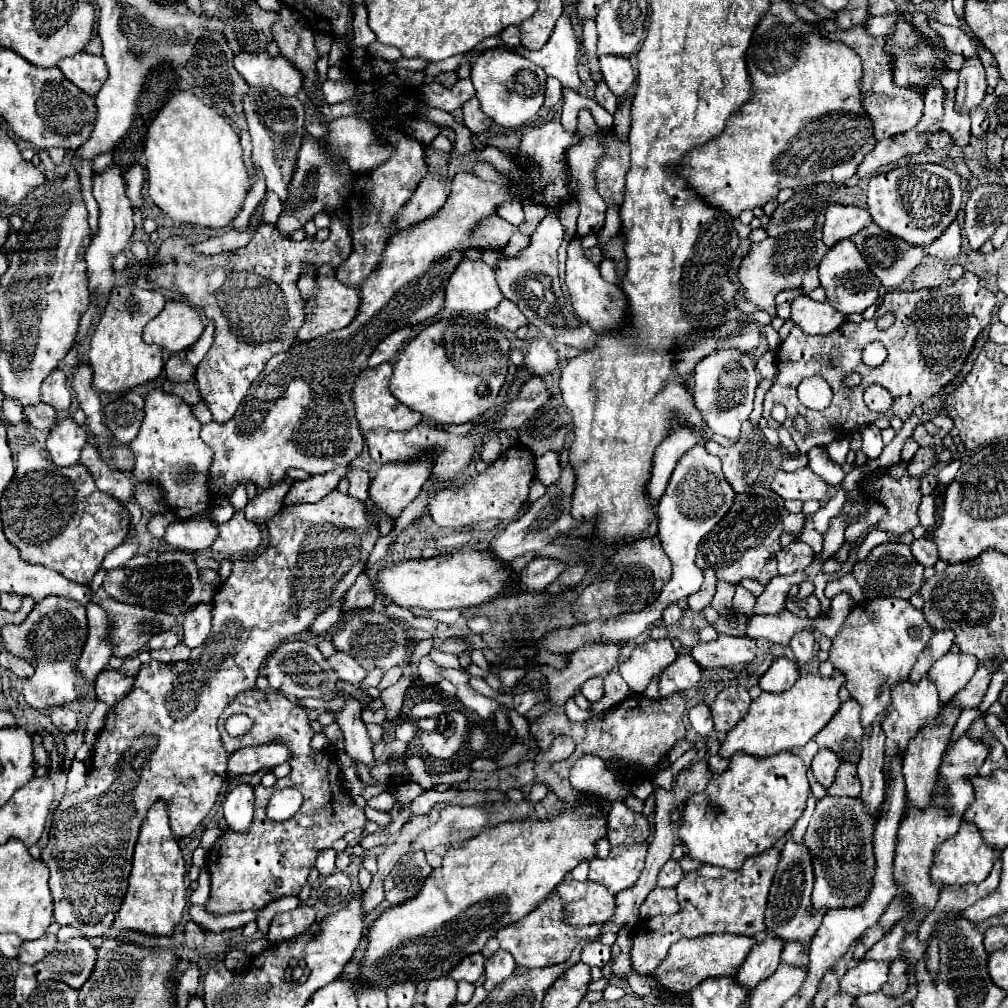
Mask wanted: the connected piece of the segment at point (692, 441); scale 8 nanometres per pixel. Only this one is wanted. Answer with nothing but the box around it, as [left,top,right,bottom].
[647,428,699,506]

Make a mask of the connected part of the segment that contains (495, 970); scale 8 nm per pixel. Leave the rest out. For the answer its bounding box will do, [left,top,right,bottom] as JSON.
[483,949,515,992]

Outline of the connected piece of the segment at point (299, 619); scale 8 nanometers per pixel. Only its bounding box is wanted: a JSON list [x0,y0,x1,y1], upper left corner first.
[41,492,379,938]

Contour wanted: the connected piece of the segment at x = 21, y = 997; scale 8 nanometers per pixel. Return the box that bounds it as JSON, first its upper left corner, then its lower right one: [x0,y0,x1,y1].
[15,964,38,1004]

